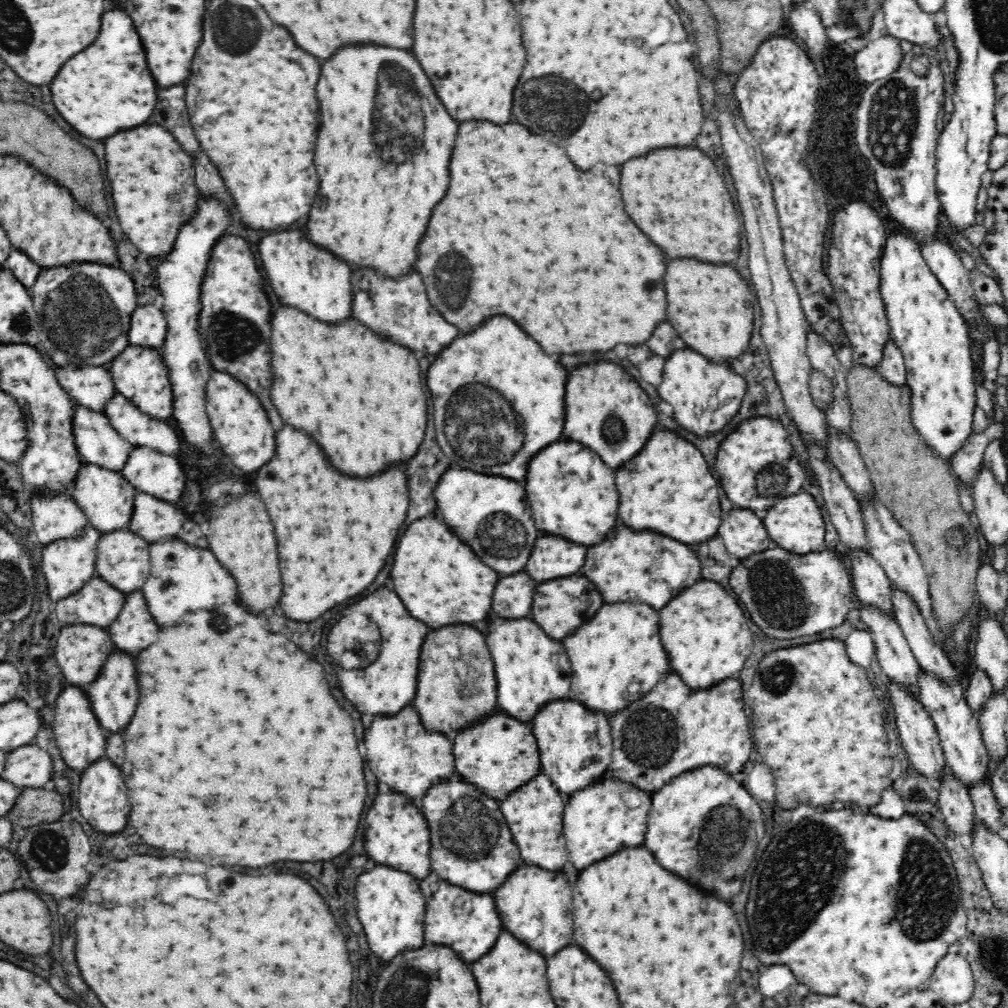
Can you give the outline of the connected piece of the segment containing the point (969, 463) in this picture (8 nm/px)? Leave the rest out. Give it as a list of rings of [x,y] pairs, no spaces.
[[[1003,422],[992,423],[984,432],[978,434],[972,432],[966,444],[951,458],[950,468],[958,480],[969,489],[970,495],[973,493],[973,480],[983,466],[984,448],[994,438],[1002,439],[1005,427]]]

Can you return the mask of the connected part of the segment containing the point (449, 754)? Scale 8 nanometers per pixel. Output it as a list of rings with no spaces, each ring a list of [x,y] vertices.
[[[412,704],[393,717],[374,717],[365,732],[364,760],[376,774],[376,778],[390,786],[390,790],[402,793],[418,809],[427,790],[436,783],[443,783],[456,775],[453,741],[442,733],[430,733],[422,727],[418,713]]]

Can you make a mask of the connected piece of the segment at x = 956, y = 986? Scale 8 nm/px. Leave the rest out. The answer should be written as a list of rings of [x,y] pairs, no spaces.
[[[946,953],[931,974],[927,987],[952,1005],[968,1002],[975,989],[968,961],[957,953]]]

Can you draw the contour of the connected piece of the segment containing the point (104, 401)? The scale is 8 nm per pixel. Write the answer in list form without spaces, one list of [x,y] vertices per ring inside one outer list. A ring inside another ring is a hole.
[[[102,366],[54,367],[55,375],[69,397],[82,407],[98,413],[104,412],[116,393],[109,370]]]

